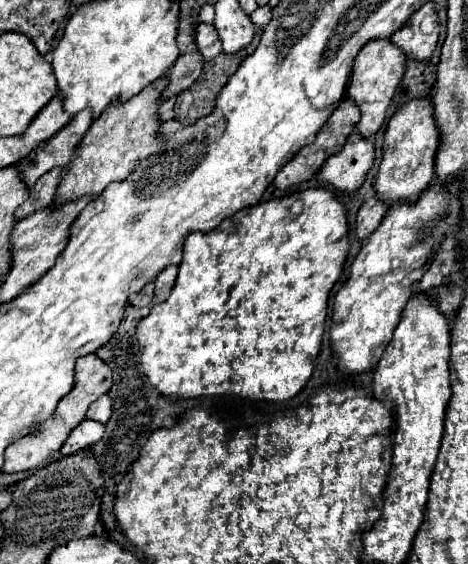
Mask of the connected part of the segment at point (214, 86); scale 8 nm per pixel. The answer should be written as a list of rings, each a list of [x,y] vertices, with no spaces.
[[[255,29],[255,39],[247,49],[243,49],[235,55],[221,53],[215,59],[207,61],[201,77],[193,83],[193,87],[177,97],[175,119],[179,119],[183,125],[193,125],[197,119],[213,113],[217,93],[223,89],[223,85],[229,81],[229,77],[237,71],[239,63],[255,51],[261,33],[263,33],[263,29]]]

